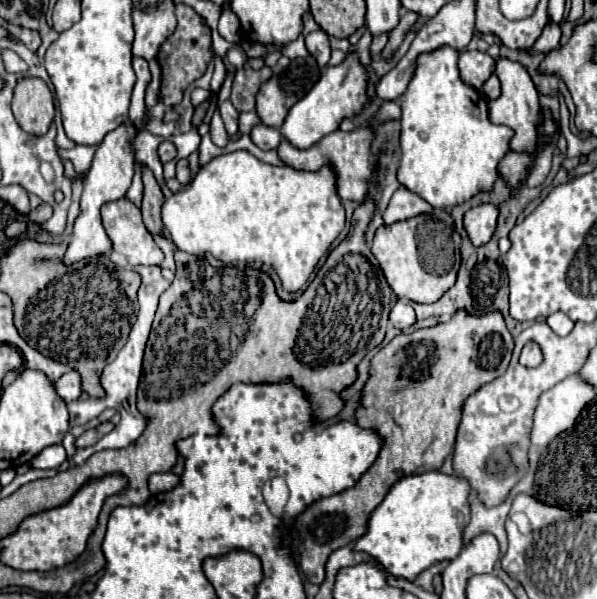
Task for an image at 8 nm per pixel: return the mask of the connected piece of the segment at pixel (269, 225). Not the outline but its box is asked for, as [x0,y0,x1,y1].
[161,151,345,293]

